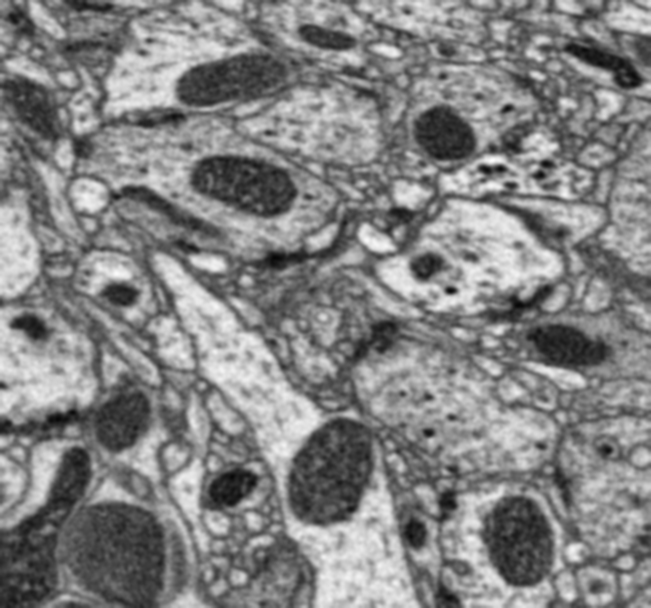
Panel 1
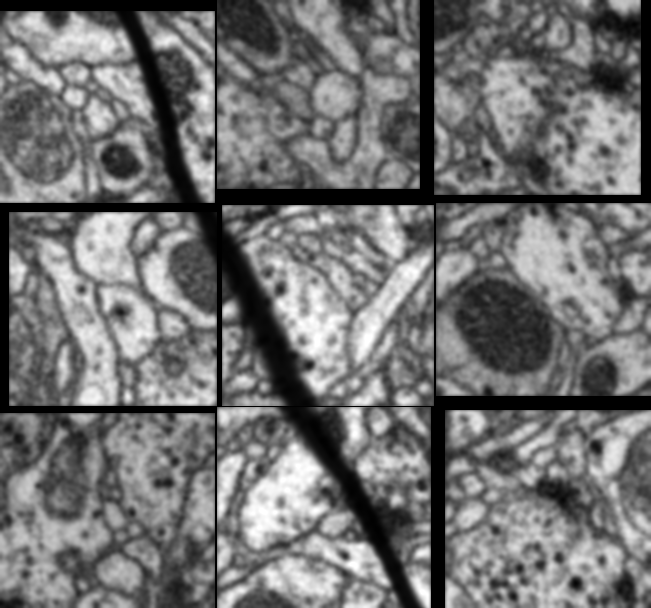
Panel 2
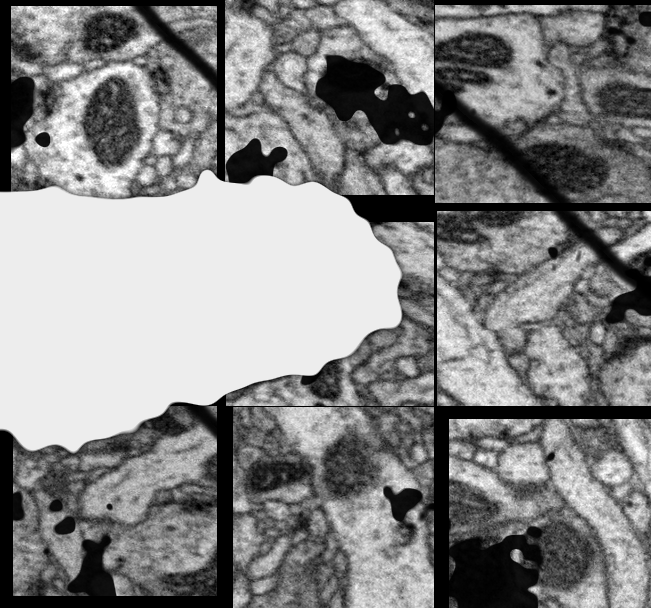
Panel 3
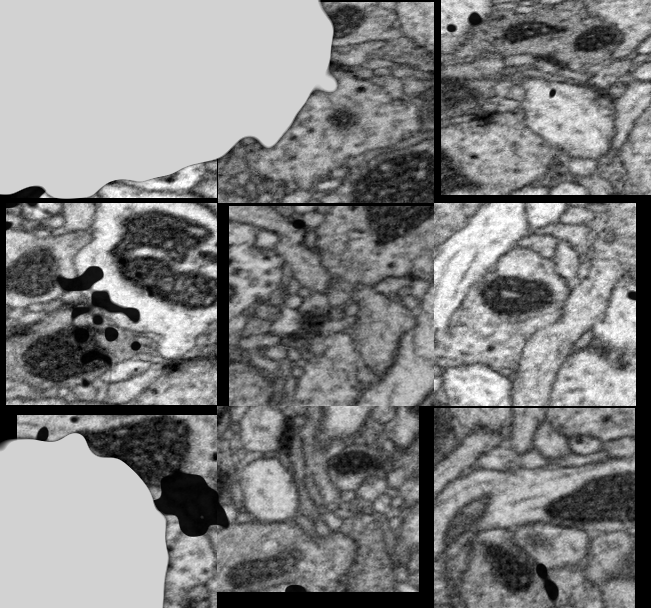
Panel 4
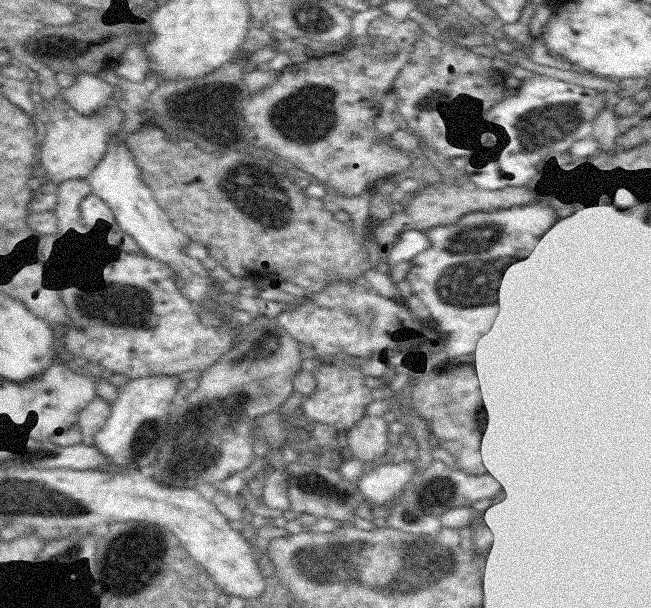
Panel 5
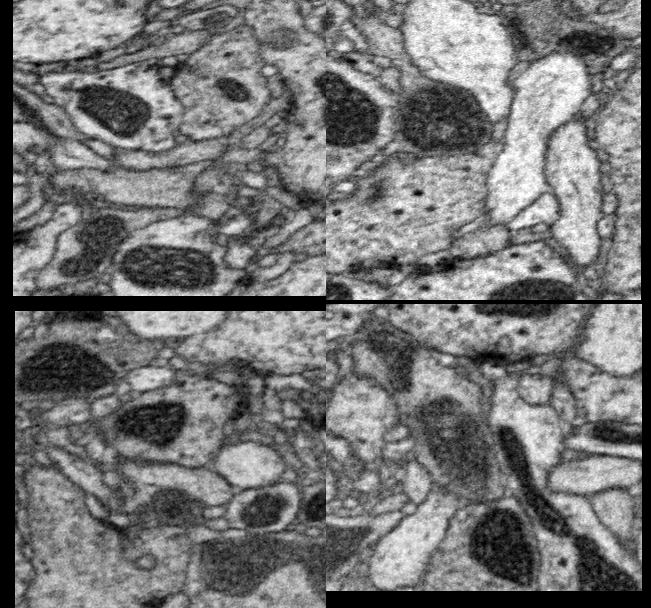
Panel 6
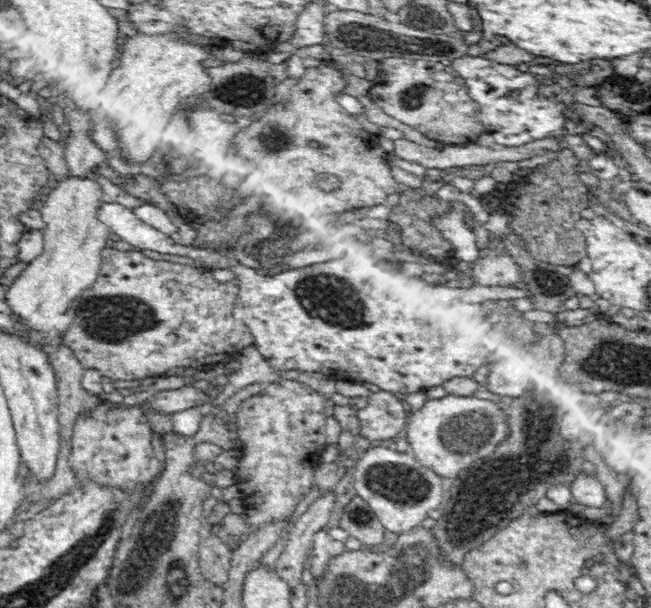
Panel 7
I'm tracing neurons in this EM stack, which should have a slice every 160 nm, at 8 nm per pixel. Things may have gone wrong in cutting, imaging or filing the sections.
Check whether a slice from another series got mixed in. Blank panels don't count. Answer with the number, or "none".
2

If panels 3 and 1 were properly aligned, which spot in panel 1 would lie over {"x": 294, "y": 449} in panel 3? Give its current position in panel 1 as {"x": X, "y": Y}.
{"x": 271, "y": 455}

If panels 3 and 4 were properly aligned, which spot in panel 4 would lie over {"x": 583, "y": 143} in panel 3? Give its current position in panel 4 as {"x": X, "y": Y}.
{"x": 55, "y": 325}

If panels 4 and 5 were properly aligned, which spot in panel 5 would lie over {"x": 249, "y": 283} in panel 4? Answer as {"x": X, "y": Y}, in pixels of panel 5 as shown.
{"x": 412, "y": 280}

